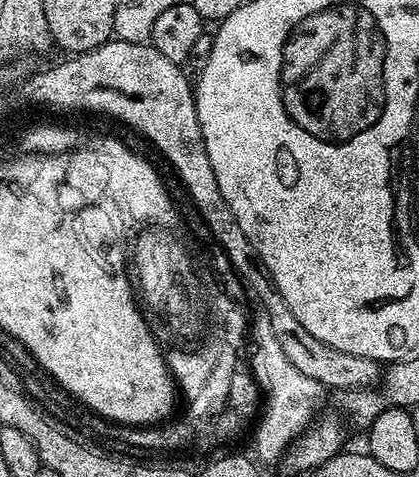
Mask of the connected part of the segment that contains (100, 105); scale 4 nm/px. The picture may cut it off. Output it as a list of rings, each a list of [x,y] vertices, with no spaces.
[[[114,37],[91,51],[71,54],[63,63],[58,63],[55,67],[48,68],[47,71],[36,72],[19,89],[18,95],[24,102],[35,103],[38,107],[55,107],[58,111],[95,111],[98,115],[119,119],[124,126],[139,131],[174,166],[175,173],[182,178],[183,185],[190,190],[190,199],[194,202],[191,203],[193,210],[198,211],[200,217],[204,217],[208,229],[213,229],[214,234],[221,239],[223,253],[242,279],[243,284],[247,288],[251,287],[258,294],[258,299],[262,302],[261,310],[268,317],[272,325],[272,333],[276,333],[276,341],[280,341],[280,349],[284,349],[288,361],[292,361],[292,365],[296,365],[296,369],[300,369],[304,377],[312,377],[312,381],[316,381],[324,389],[330,390],[331,387],[335,393],[377,388],[384,379],[383,364],[372,357],[356,357],[352,353],[332,349],[332,345],[324,345],[324,341],[316,341],[316,337],[312,337],[312,333],[308,333],[308,329],[304,329],[304,325],[296,321],[292,309],[288,309],[288,301],[280,297],[278,286],[274,284],[268,273],[268,265],[260,261],[260,253],[256,253],[252,241],[248,241],[244,229],[240,229],[236,217],[232,214],[228,201],[224,201],[220,193],[220,184],[216,182],[216,173],[212,173],[212,161],[208,161],[208,149],[204,145],[204,137],[196,113],[195,88],[191,80],[190,83],[186,80],[186,75],[182,70],[179,64],[168,61],[168,57],[164,57],[155,47],[151,47],[149,42],[129,43]]]

